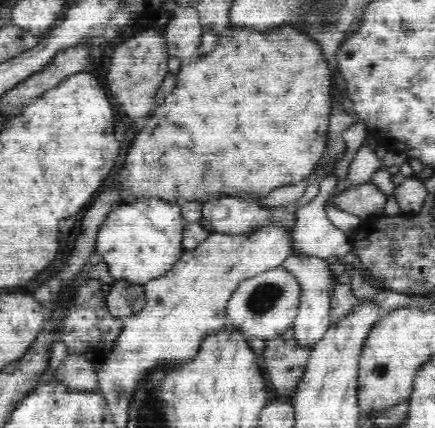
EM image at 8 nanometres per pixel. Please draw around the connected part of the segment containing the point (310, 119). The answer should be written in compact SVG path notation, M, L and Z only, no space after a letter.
M280 26L278 30L272 30L272 32L256 32L256 30L246 30L246 28L230 30L230 28L232 27L228 27L220 34L222 44L218 44L218 48L214 48L214 52L206 54L204 58L200 58L188 66L182 66L182 70L178 72L178 82L176 82L174 92L170 96L166 96L164 104L154 112L154 116L150 118L146 128L136 136L130 152L128 152L128 158L126 158L126 170L122 170L122 174L120 174L120 180L130 186L130 196L138 194L138 198L141 200L150 197L171 202L174 200L174 204L184 204L184 202L192 202L192 200L206 202L210 198L220 197L220 194L232 197L241 196L242 194L238 194L238 192L244 192L244 194L259 199L268 196L274 188L294 186L298 182L306 180L317 168L322 158L322 152L327 147L326 135L331 99L330 72L328 72L328 64L322 58L320 46L290 26Z

